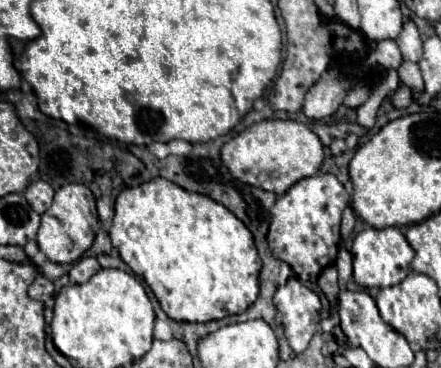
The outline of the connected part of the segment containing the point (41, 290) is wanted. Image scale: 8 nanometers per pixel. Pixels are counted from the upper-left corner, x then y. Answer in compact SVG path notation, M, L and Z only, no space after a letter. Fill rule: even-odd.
M38 276L28 288L28 296L34 298L34 300L42 300L46 296L46 292L48 292L48 296L52 296L54 288L52 288L52 282L48 278L44 278L44 276Z

